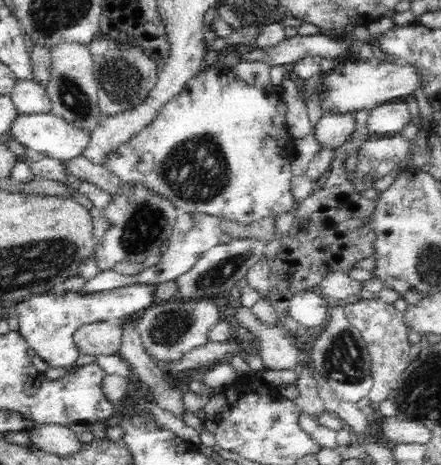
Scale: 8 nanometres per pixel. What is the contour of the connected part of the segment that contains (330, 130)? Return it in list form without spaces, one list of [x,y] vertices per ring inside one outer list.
[[[328,111],[322,115],[316,125],[313,125],[315,133],[312,136],[317,141],[321,150],[335,150],[352,135],[353,127],[354,120],[351,113],[336,114]]]

